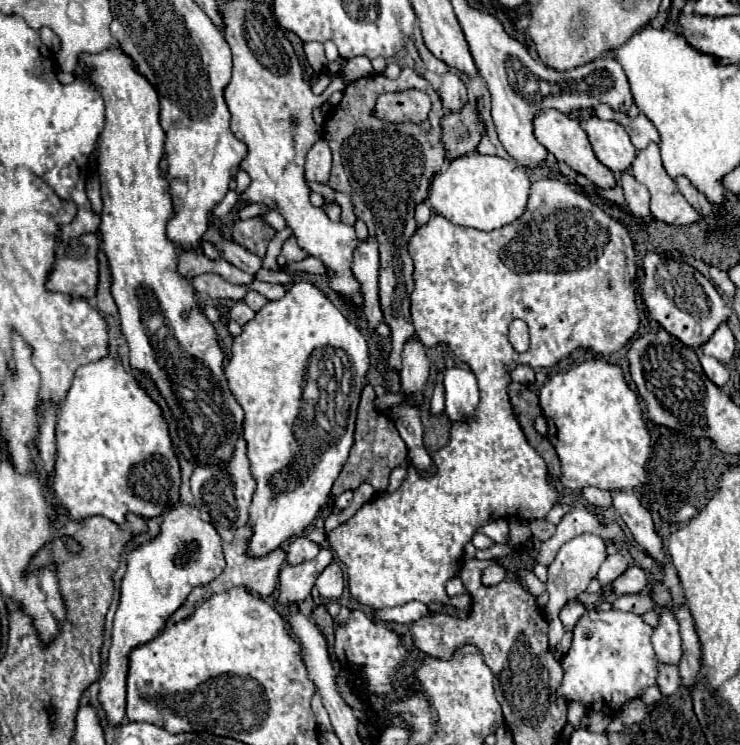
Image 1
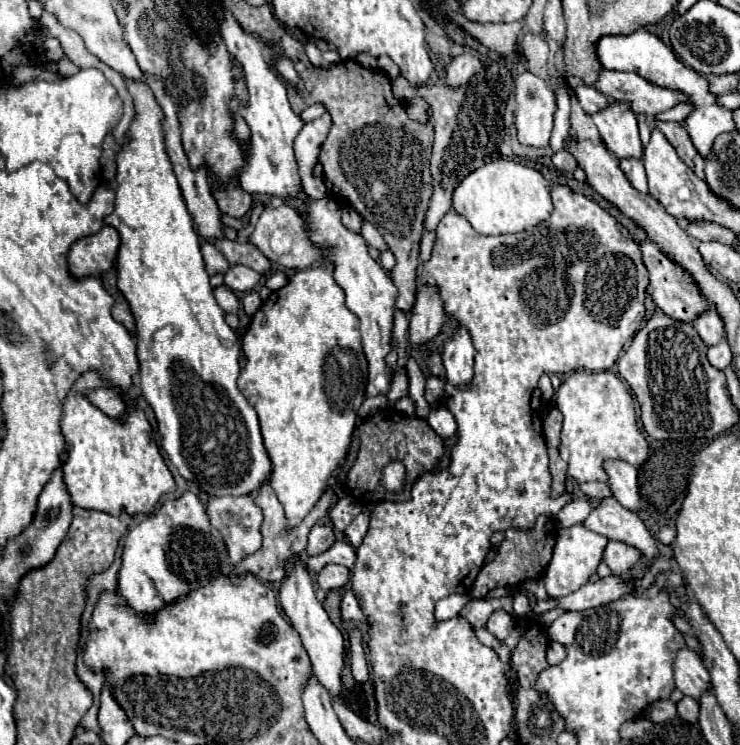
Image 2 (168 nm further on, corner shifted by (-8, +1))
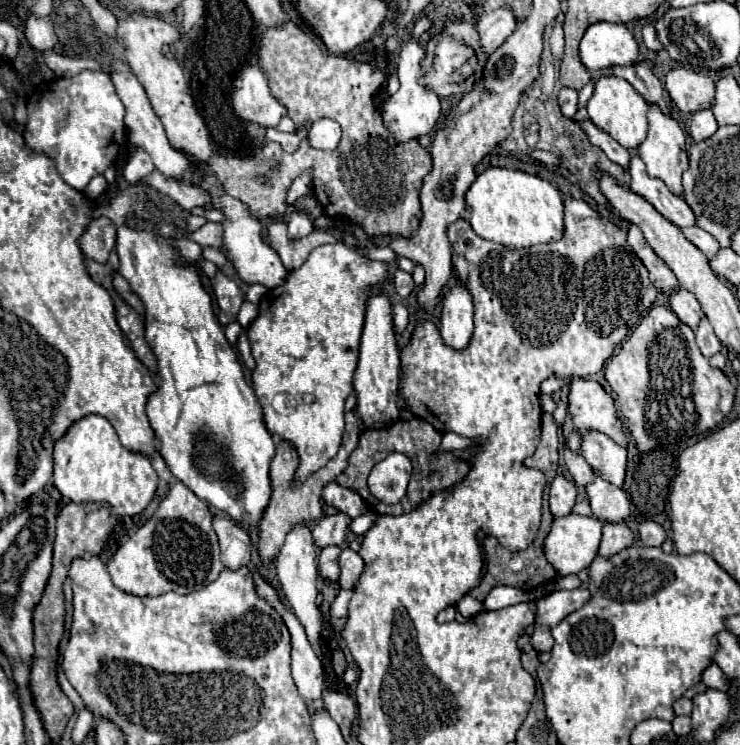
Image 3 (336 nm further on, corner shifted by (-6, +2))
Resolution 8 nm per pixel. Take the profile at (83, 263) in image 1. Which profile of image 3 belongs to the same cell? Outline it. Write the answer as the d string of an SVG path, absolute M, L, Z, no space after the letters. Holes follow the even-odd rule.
M99 216L91 220L87 230L79 238L79 246L85 258L105 264L111 250L115 248L115 240L117 240L117 234L115 234L113 222L105 216Z

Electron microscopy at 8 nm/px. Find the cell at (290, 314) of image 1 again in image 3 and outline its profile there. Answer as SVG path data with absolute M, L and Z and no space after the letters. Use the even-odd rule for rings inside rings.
M325 244L315 248L305 264L289 272L287 282L269 290L259 302L259 314L247 328L251 352L255 356L255 370L251 374L253 392L263 408L263 420L271 434L289 442L299 456L299 466L291 480L291 486L303 484L315 470L323 468L339 450L343 436L345 400L353 392L353 374L359 362L359 340L365 320L365 290L381 290L381 282L387 278L387 264L365 258L355 248L345 244ZM279 392L295 396L297 408L293 414L281 416L273 410L271 402ZM303 394L313 394L313 402L303 402Z

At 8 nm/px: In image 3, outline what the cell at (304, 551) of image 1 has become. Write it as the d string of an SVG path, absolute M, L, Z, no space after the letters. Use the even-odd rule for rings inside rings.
M335 514L335 516L323 516L317 524L311 526L313 544L319 548L325 546L339 546L345 542L345 532L349 528L351 518L347 514Z

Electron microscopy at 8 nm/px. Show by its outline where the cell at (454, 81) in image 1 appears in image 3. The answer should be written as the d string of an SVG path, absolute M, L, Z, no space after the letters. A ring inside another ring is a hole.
M499 8L487 16L479 16L477 34L481 42L481 54L497 50L515 30L515 18L509 8Z

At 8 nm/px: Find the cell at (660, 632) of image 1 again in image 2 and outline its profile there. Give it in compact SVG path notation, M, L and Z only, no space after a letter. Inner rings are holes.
M689 647L679 651L675 659L675 685L679 691L683 691L683 695L693 697L695 701L699 701L699 695L711 687L707 669Z

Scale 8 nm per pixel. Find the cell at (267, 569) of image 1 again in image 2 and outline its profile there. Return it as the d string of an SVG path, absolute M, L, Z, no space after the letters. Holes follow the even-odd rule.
M331 475L331 479L327 481L327 487L321 495L321 499L317 501L317 505L311 509L311 513L301 521L301 525L297 527L289 527L287 523L287 517L285 517L285 511L283 511L283 505L279 503L277 495L273 493L269 481L265 481L261 485L261 489L257 491L255 495L255 505L263 511L263 523L261 523L261 531L263 531L263 545L259 551L247 555L247 559L243 559L239 565L235 565L233 573L235 575L241 575L241 573L247 573L251 571L255 577L259 577L261 581L267 581L267 583L275 583L275 581L281 581L283 575L285 575L285 563L291 555L303 555L305 547L307 547L307 535L311 531L311 527L315 523L319 523L319 519L323 519L327 513L329 513L329 507L331 507L331 497L333 497L333 487L337 483L337 475Z

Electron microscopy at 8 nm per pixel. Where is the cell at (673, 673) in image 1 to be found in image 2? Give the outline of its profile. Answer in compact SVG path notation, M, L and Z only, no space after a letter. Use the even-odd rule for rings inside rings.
M683 697L683 699L677 703L677 709L679 709L679 717L681 717L685 723L697 723L699 705L697 705L695 699Z

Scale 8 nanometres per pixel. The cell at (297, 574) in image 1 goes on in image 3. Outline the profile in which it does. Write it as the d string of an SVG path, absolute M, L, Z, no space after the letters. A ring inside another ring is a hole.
M343 546L341 554L339 554L339 566L341 566L341 576L339 576L341 588L353 588L363 572L361 556L357 552L353 552L351 548Z

